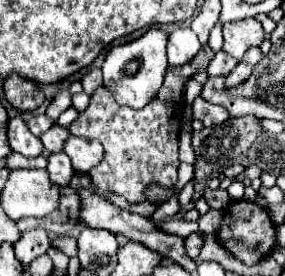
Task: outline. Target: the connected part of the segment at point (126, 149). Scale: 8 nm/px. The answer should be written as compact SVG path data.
M203 46L201 52L187 64L183 66L169 66L165 74L165 82L157 94L161 100L159 106L163 112L127 112L127 106L111 104L111 92L105 86L99 86L95 94L91 96L91 102L87 110L83 110L77 120L69 126L71 134L97 140L105 148L105 158L91 168L87 174L91 178L91 184L99 194L111 192L117 196L123 196L131 204L141 204L147 202L145 188L149 184L157 184L167 188L173 188L177 182L177 168L179 168L179 158L177 158L177 144L179 144L179 130L183 124L183 108L185 108L185 98L183 98L183 88L185 82L197 72L211 62L213 50L209 46Z

